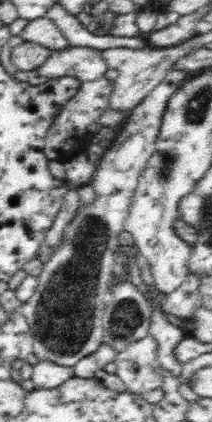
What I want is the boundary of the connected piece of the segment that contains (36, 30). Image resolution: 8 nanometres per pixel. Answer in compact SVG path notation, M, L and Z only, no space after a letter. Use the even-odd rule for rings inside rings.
M48 17L28 21L19 36L25 42L40 44L40 46L48 48L51 52L71 47L70 43L66 41L64 33Z

